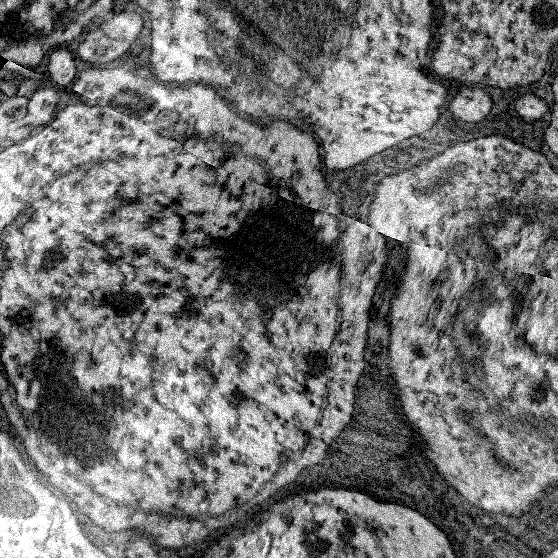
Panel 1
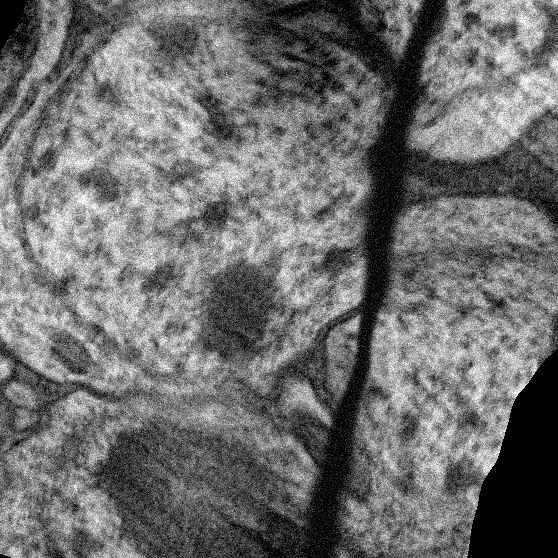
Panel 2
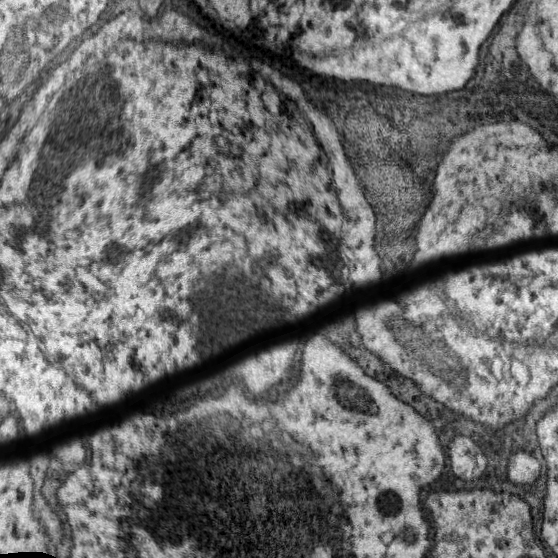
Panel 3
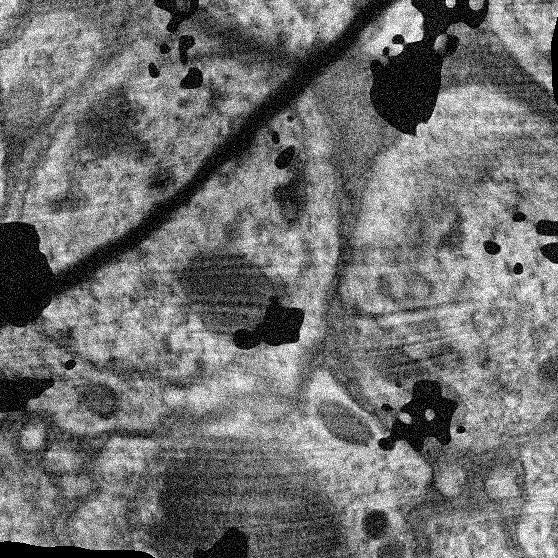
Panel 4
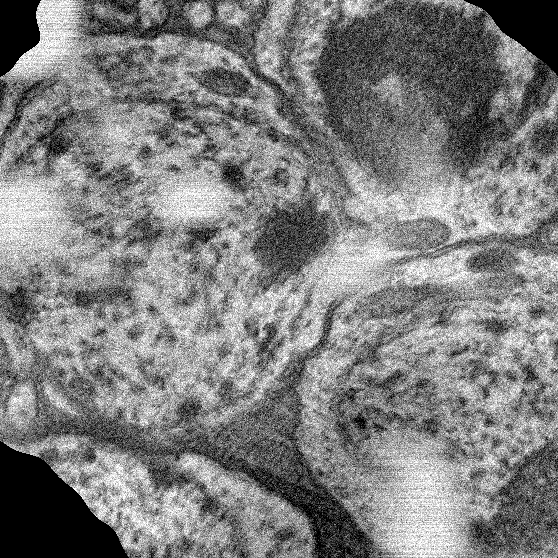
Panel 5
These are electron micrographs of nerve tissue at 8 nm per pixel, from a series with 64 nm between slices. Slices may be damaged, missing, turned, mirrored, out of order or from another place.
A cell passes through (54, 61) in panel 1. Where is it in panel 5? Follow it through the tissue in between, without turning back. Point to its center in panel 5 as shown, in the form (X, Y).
(198, 11)

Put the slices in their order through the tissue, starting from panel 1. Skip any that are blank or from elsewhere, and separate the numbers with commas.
1, 3, 4, 2, 5

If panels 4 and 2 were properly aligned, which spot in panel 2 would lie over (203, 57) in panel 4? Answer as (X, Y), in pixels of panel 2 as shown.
(337, 39)

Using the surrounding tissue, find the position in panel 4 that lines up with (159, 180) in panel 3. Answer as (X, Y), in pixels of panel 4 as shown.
(169, 185)

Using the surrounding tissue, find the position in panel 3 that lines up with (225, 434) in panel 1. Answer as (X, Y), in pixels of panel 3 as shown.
(227, 120)

